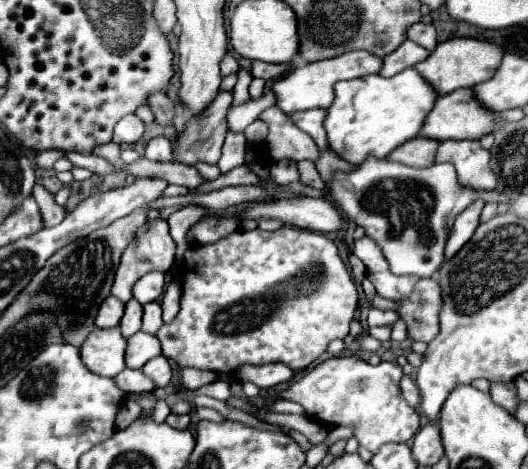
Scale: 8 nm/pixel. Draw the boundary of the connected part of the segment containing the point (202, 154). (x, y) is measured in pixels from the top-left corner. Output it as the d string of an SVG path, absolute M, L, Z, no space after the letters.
M220 90L216 100L206 108L206 112L196 120L186 122L184 134L178 138L178 150L174 154L174 162L190 164L208 162L218 164L220 150L224 144L224 136L228 132L226 112L232 106L232 92Z

